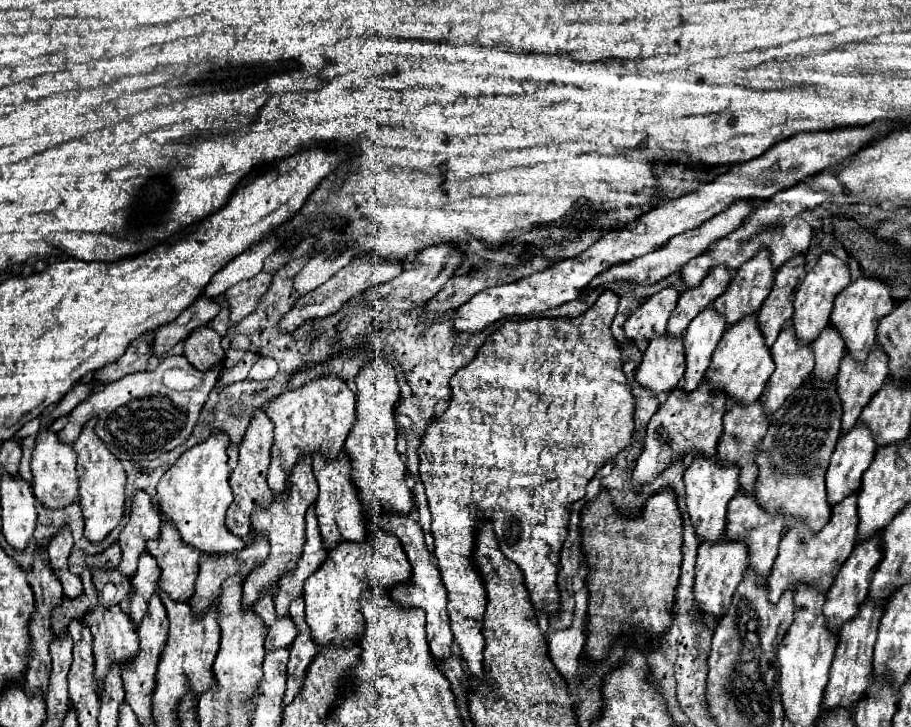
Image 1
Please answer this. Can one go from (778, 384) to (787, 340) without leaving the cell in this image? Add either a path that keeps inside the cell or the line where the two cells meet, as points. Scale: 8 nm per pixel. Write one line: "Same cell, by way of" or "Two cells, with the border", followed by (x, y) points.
Same cell, by way of (778, 372), (780, 354)

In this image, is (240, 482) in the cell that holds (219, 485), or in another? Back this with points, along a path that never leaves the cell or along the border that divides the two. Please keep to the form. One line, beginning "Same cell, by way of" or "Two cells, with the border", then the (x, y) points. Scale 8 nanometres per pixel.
Two cells, with the border (230, 476), (229, 483), (233, 490), (234, 499), (229, 509), (227, 509), (226, 526), (229, 528), (229, 531), (245, 539)

